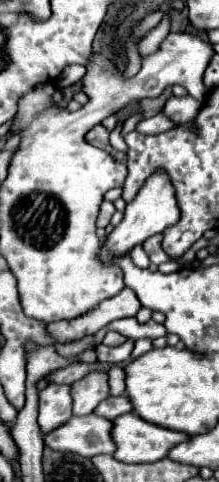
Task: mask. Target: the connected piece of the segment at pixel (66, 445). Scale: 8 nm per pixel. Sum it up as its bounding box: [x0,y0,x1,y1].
[42,414,114,458]

